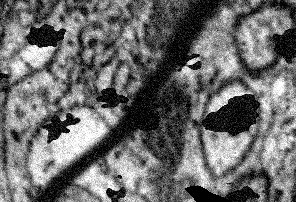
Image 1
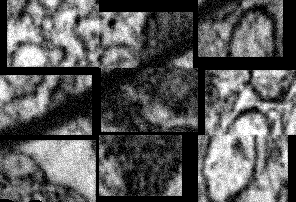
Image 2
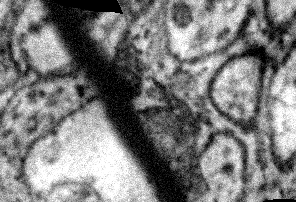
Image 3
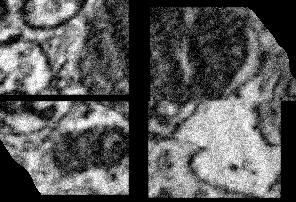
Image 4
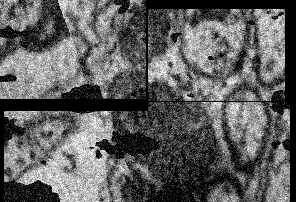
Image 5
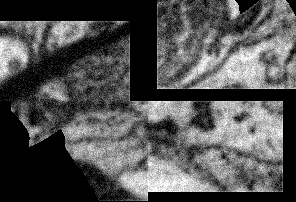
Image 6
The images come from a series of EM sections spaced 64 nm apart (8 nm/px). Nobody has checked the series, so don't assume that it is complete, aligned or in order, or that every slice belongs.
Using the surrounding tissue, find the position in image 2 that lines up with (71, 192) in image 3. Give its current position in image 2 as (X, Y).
(21, 166)

